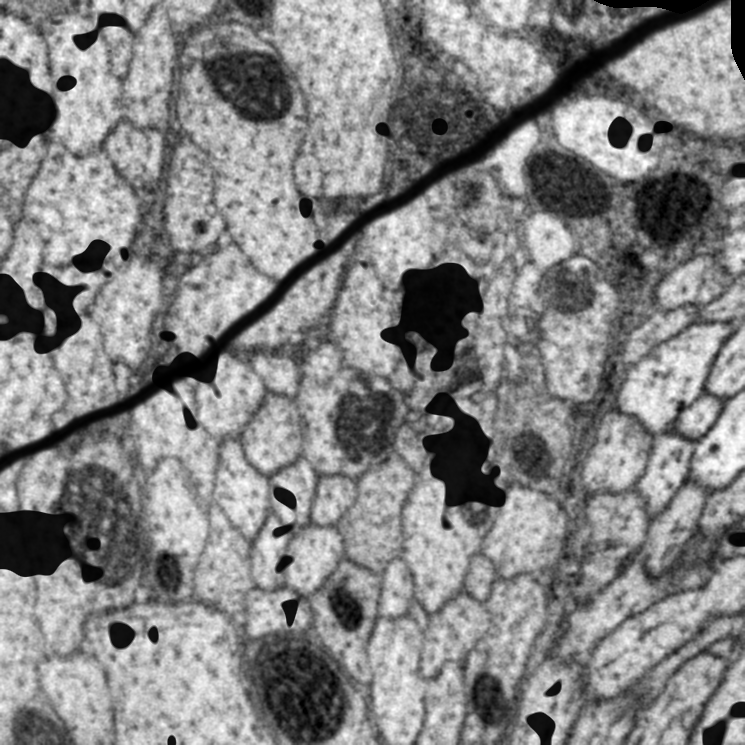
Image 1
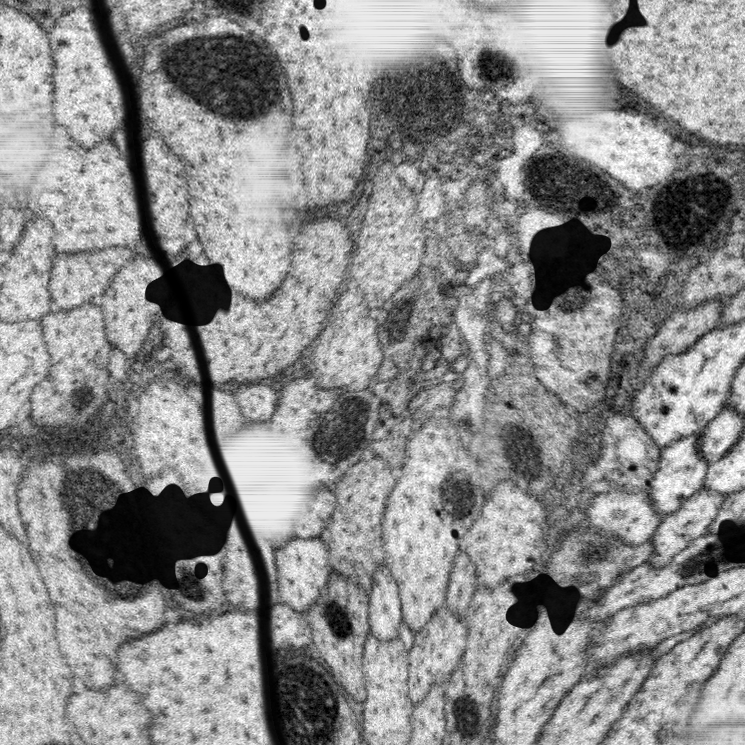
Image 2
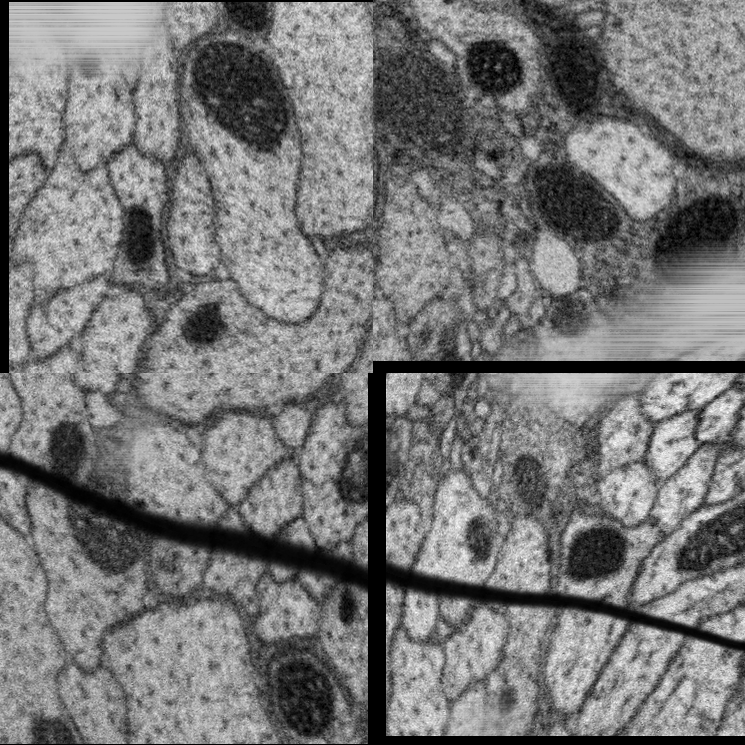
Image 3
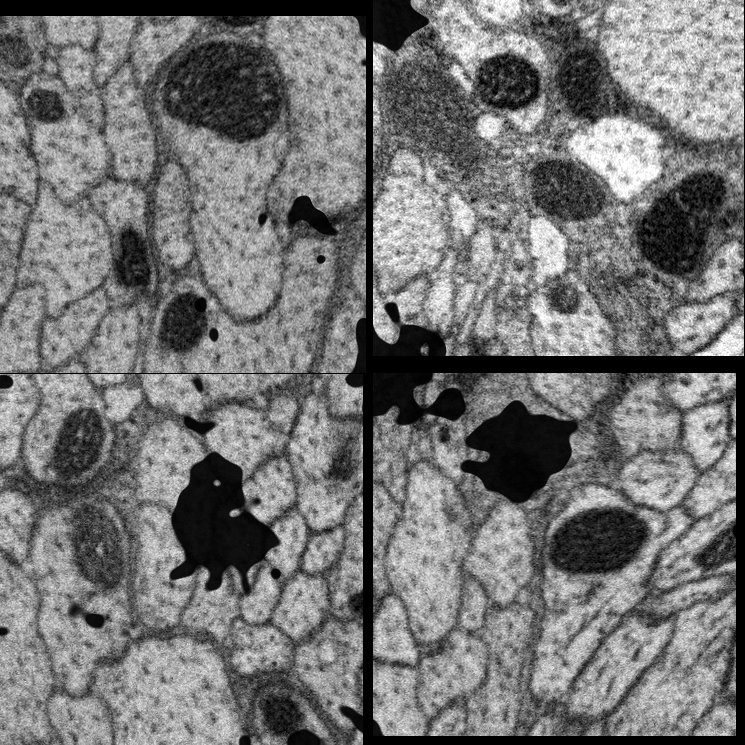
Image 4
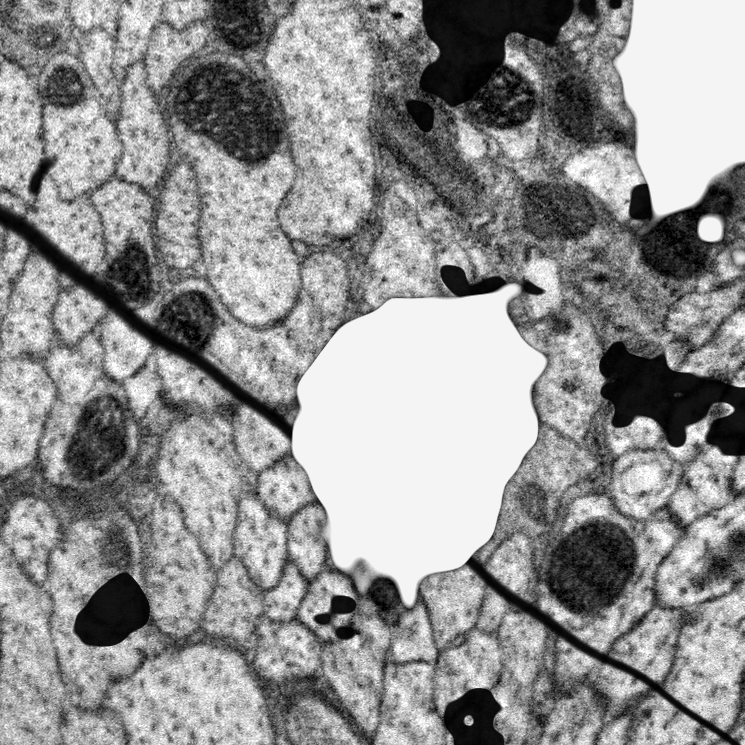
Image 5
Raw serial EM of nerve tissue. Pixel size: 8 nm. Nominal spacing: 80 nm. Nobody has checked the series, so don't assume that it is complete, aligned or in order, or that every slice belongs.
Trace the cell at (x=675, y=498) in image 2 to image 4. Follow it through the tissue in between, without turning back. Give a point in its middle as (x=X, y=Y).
(x=706, y=429)

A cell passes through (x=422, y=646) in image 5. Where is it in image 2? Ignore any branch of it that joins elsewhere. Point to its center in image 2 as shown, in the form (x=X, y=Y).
(x=384, y=603)

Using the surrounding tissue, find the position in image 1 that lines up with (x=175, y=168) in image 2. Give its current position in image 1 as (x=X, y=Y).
(x=204, y=173)

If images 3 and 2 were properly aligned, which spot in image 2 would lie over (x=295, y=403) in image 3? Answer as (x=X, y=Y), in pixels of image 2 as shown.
(x=262, y=388)

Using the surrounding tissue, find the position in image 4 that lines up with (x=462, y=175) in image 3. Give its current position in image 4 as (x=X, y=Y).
(x=469, y=168)

